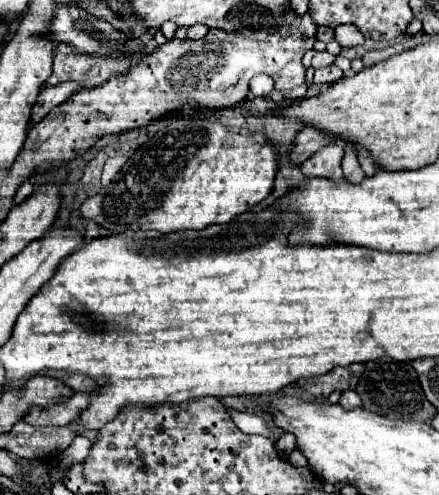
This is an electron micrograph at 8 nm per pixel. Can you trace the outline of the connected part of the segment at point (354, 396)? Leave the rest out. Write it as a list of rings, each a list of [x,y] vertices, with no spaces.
[[[344,391],[342,397],[340,397],[340,405],[344,409],[354,409],[354,407],[360,407],[360,397],[356,391]]]

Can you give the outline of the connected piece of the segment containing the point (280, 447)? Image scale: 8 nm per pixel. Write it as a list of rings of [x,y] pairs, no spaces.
[[[285,433],[275,443],[275,448],[280,456],[287,457],[296,448],[296,439],[291,433]]]

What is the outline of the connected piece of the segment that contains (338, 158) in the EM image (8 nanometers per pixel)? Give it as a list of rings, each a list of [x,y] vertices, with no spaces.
[[[330,143],[316,151],[310,159],[306,159],[300,165],[300,171],[306,177],[326,177],[330,181],[340,181],[342,179],[342,157],[344,157],[344,147]]]

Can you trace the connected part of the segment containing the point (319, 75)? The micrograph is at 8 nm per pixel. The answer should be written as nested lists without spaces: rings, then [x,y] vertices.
[[[330,65],[330,67],[324,67],[324,69],[316,69],[314,83],[316,85],[330,85],[330,83],[338,81],[342,75],[344,75],[342,69],[338,69],[336,65]]]

